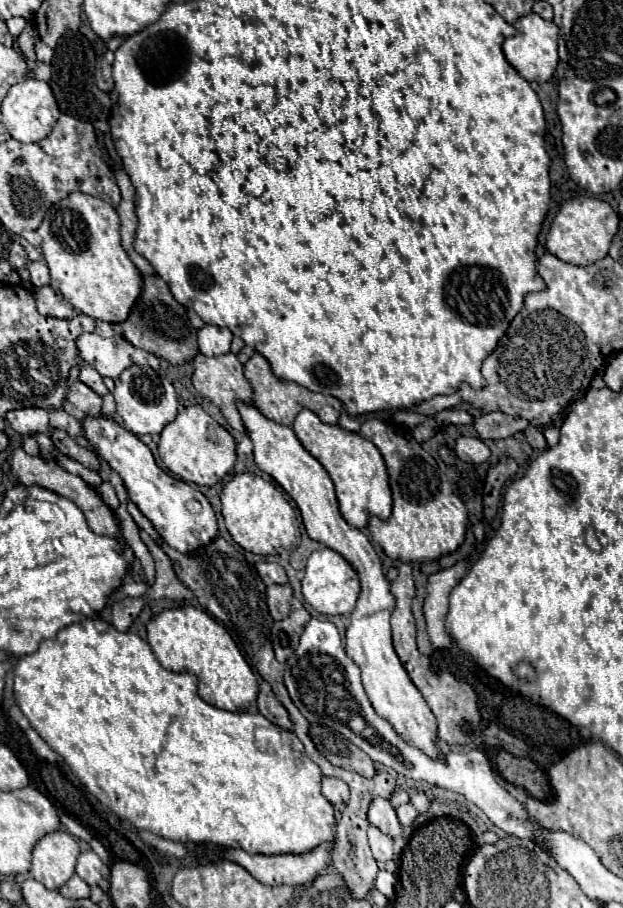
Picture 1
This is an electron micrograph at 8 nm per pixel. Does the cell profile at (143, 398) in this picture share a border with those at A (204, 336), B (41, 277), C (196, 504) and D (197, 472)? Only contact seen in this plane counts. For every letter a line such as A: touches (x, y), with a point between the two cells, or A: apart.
A: apart
B: apart
C: touches (125, 426)
D: touches (169, 422)

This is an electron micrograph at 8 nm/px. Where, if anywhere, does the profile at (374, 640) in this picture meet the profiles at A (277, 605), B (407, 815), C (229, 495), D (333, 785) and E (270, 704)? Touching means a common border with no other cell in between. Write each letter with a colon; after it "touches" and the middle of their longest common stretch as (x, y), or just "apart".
A: apart
B: apart
C: touches (269, 478)
D: apart
E: apart

